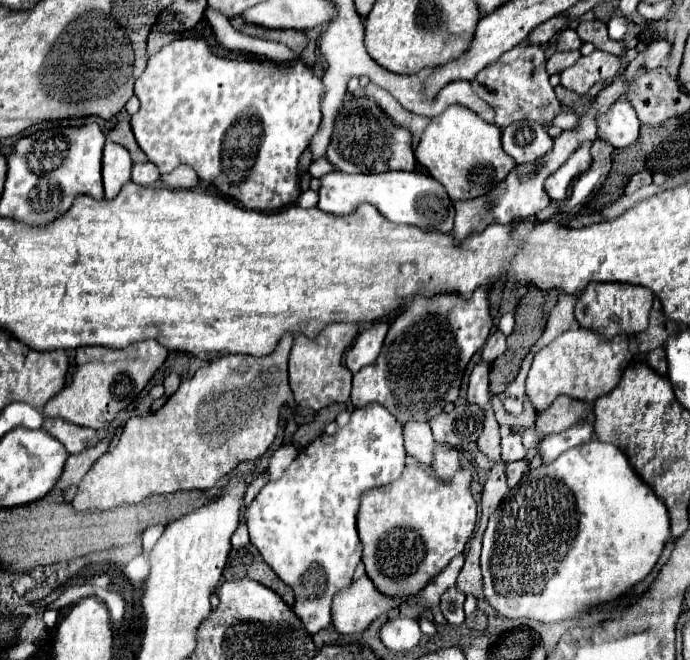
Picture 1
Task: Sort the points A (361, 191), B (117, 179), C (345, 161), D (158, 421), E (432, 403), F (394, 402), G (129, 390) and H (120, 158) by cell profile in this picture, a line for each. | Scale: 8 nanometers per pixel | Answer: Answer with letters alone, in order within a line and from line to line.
A
B H
C
D
E F
G

